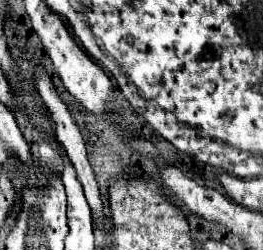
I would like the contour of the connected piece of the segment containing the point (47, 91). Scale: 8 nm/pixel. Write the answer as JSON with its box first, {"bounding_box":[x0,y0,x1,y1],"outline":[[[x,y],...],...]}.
{"bounding_box":[37,69,107,227],"outline":[[[37,69],[37,89],[39,89],[39,95],[43,97],[43,101],[45,101],[47,109],[51,111],[53,121],[57,123],[57,141],[63,145],[63,149],[65,149],[65,153],[67,153],[67,157],[71,159],[71,163],[73,163],[73,167],[75,167],[75,171],[77,171],[77,179],[79,179],[79,181],[81,181],[81,185],[83,185],[83,191],[85,191],[87,203],[89,203],[91,213],[93,213],[93,223],[95,223],[97,227],[103,227],[107,217],[105,217],[105,211],[103,211],[103,203],[101,203],[101,193],[99,193],[97,179],[95,179],[93,169],[91,169],[91,165],[89,165],[89,161],[87,161],[87,151],[85,151],[85,143],[83,143],[83,139],[81,139],[81,133],[79,133],[77,125],[73,123],[71,113],[67,111],[65,103],[57,97],[57,93],[55,93],[55,89],[53,89],[53,83],[51,83],[49,75],[45,75],[41,69]]]}

